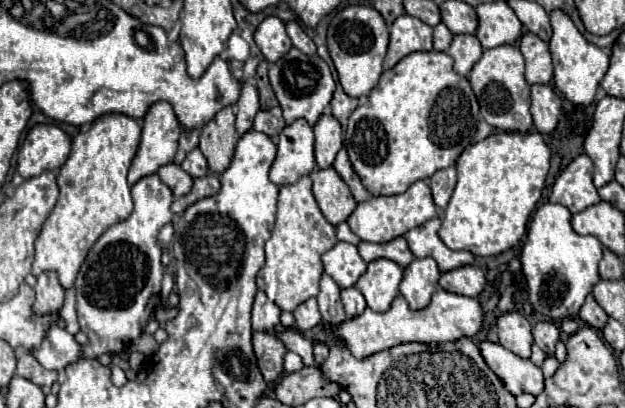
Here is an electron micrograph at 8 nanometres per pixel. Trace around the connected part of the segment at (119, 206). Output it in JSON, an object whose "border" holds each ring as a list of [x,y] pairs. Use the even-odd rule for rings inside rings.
{"border":[[[102,114],[90,124],[90,130],[74,136],[72,152],[56,176],[60,196],[44,220],[34,244],[34,276],[46,270],[56,270],[60,284],[64,288],[72,288],[78,268],[94,240],[98,240],[110,224],[124,220],[132,212],[132,196],[126,174],[134,152],[138,150],[140,132],[142,124],[136,118],[126,114]]]}

